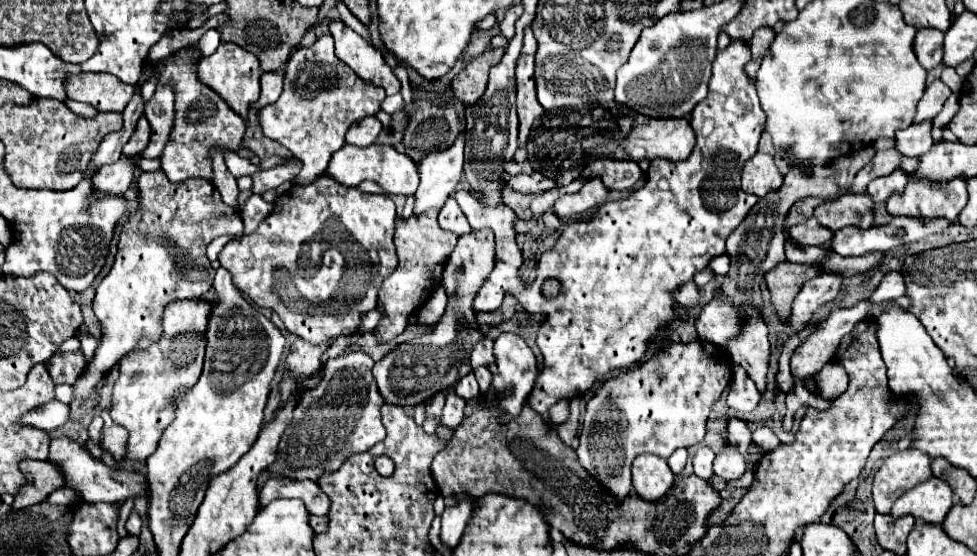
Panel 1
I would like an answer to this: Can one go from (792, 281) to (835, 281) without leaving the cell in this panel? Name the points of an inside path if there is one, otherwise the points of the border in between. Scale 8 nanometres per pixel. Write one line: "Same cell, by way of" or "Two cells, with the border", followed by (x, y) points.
Two cells, with the border (786, 321), (790, 315), (792, 304), (800, 290), (805, 286), (805, 283), (808, 283), (820, 273)

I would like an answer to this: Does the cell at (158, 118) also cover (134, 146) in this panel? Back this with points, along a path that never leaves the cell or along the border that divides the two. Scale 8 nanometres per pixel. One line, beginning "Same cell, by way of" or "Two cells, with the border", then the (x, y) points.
Two cells, with the border (140, 154), (143, 152), (143, 149), (147, 148), (152, 131), (151, 126), (149, 125), (149, 121), (147, 121), (147, 118), (144, 116)

